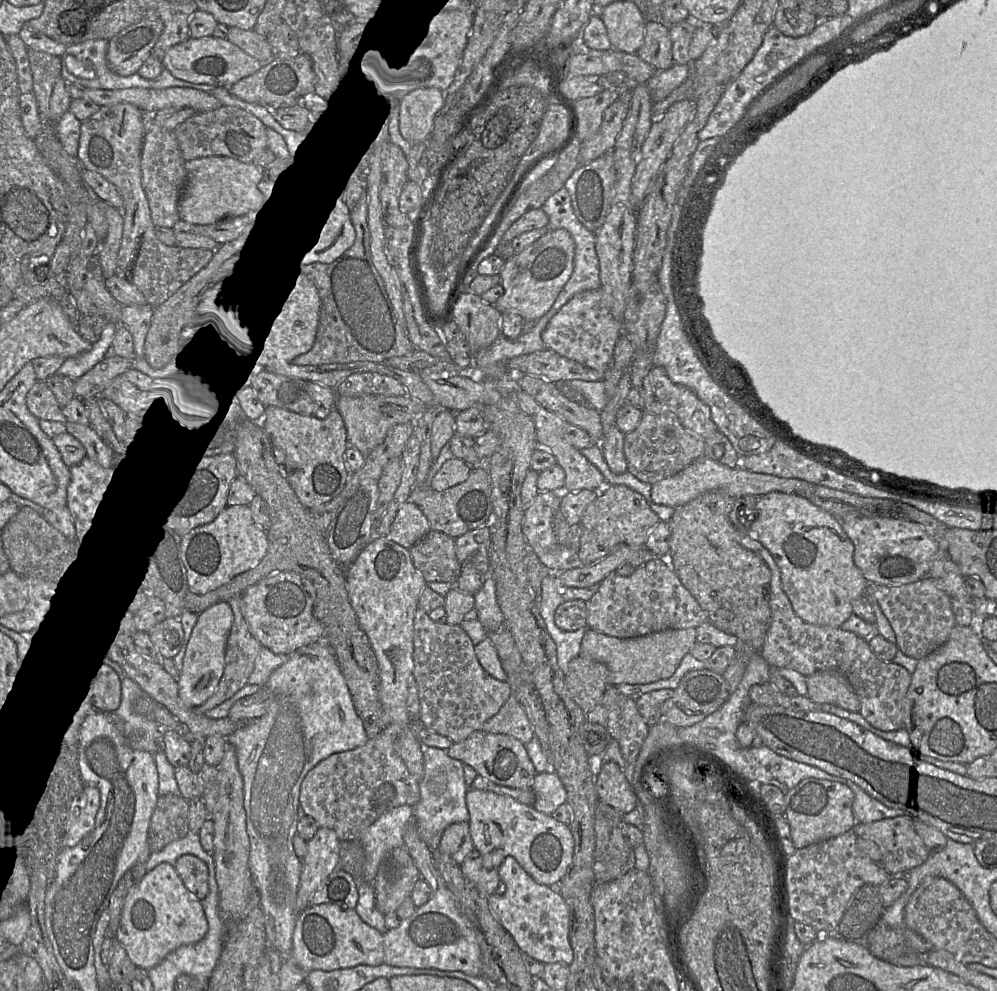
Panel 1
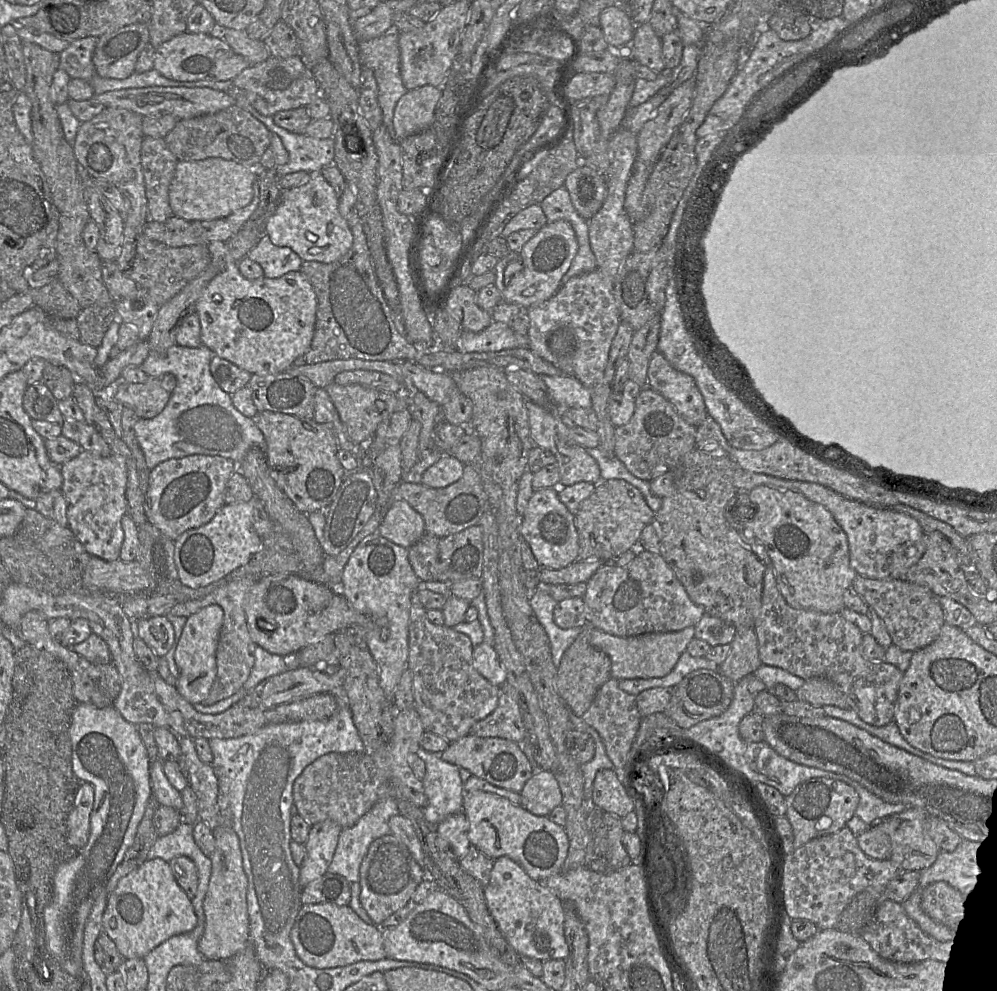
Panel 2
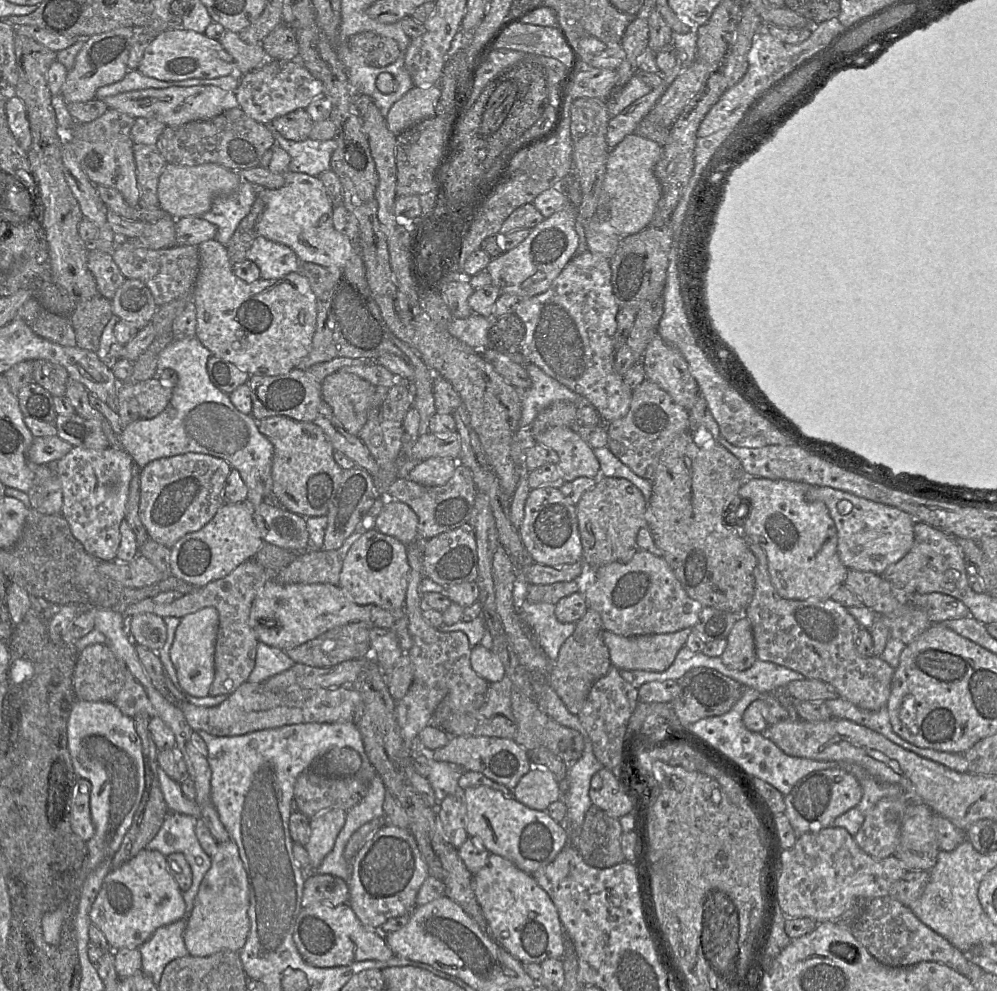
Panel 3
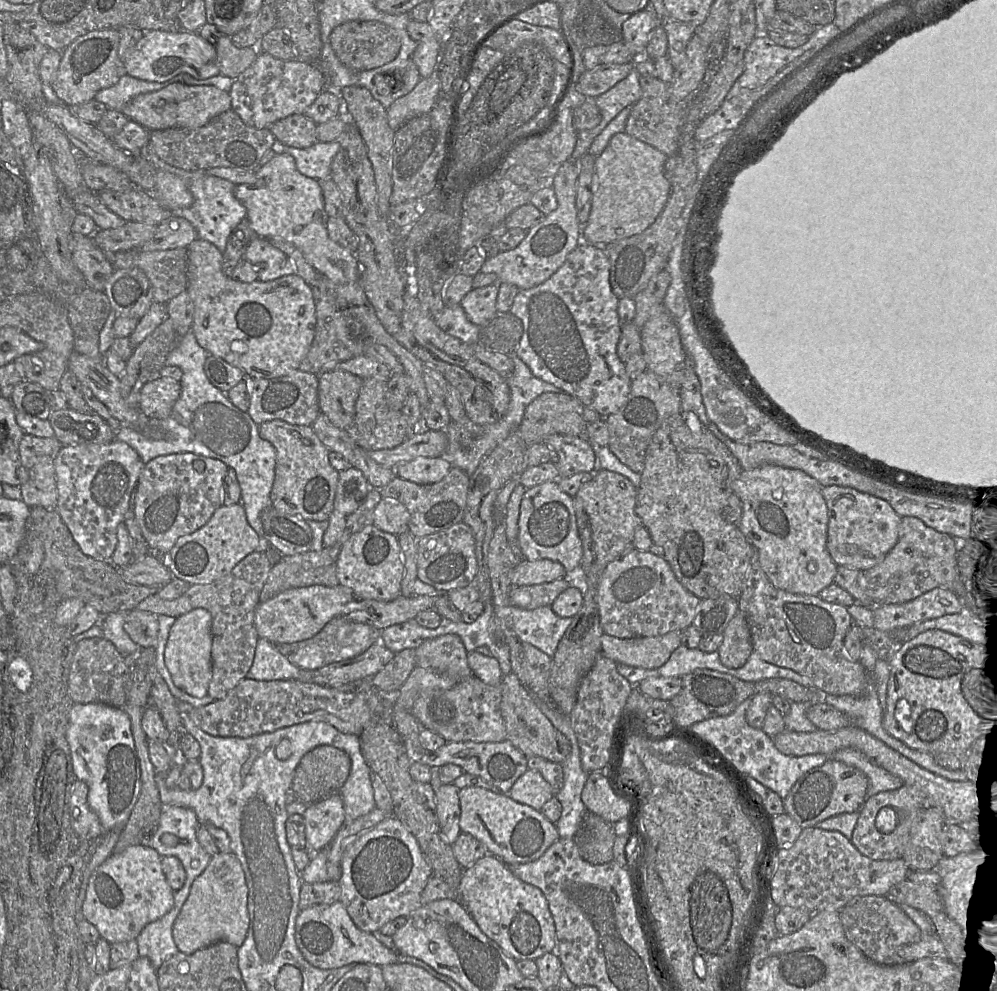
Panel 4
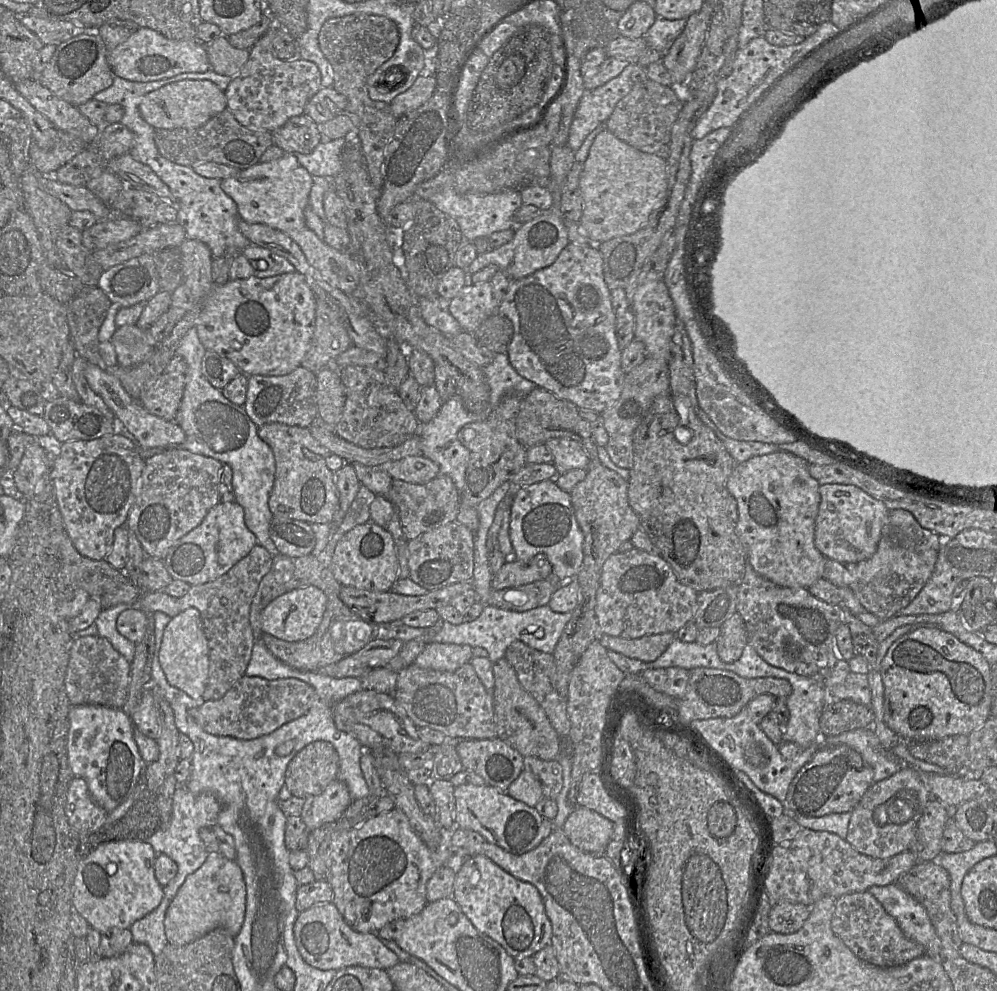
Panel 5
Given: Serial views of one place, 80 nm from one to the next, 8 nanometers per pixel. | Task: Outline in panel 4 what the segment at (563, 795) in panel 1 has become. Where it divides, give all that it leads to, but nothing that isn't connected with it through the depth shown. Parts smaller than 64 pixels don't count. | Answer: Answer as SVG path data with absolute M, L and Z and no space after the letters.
M527 769L512 785L509 796L522 804L540 810L555 795L551 785L537 770Z

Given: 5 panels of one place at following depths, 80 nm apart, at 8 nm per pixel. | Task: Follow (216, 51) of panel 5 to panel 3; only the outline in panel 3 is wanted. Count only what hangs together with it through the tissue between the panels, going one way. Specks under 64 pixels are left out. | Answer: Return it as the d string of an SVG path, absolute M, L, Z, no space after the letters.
M226 30L219 39L224 49L232 56L239 76L260 67L268 59L262 44L249 44L239 34Z

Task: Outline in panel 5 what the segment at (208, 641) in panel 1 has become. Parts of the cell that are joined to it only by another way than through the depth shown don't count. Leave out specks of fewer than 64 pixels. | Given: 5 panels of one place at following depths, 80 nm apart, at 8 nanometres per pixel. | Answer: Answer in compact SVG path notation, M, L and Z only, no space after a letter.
M188 608L172 617L164 630L159 662L169 684L193 699L202 698L209 675L209 649L198 609Z

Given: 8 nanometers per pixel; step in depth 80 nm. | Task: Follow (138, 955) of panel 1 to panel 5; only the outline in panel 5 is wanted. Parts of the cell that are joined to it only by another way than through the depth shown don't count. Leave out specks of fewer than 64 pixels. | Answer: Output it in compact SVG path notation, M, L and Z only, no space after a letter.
M113 840L107 841L96 846L88 856L81 861L78 866L77 873L75 875L75 879L73 882L73 891L72 891L72 906L74 912L77 912L82 917L86 919L91 928L96 929L100 933L107 932L113 928L122 928L129 929L134 922L143 918L154 909L156 909L164 896L163 886L157 881L155 877L154 864L157 853L154 851L151 845L149 845L146 841L131 841L131 840Z

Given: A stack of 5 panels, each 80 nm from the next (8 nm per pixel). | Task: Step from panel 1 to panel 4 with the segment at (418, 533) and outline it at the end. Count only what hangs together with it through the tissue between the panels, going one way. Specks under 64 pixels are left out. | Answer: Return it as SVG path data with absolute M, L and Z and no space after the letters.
M384 497L373 512L374 526L395 536L408 531L409 519L410 514L403 504Z

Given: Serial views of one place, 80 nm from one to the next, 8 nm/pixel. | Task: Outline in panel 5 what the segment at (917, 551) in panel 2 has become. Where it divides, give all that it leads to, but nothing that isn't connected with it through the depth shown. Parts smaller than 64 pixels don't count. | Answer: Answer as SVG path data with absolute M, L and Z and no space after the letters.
M825 484L819 487L820 504L815 521L815 546L827 558L842 564L870 559L876 552L889 510L853 485Z

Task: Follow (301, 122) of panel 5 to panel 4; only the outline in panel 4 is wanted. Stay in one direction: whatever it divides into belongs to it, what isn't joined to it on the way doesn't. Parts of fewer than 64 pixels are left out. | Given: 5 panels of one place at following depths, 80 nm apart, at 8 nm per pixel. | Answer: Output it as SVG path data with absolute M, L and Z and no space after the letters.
M304 113L291 114L270 125L276 140L295 148L307 148L317 142L317 124Z

